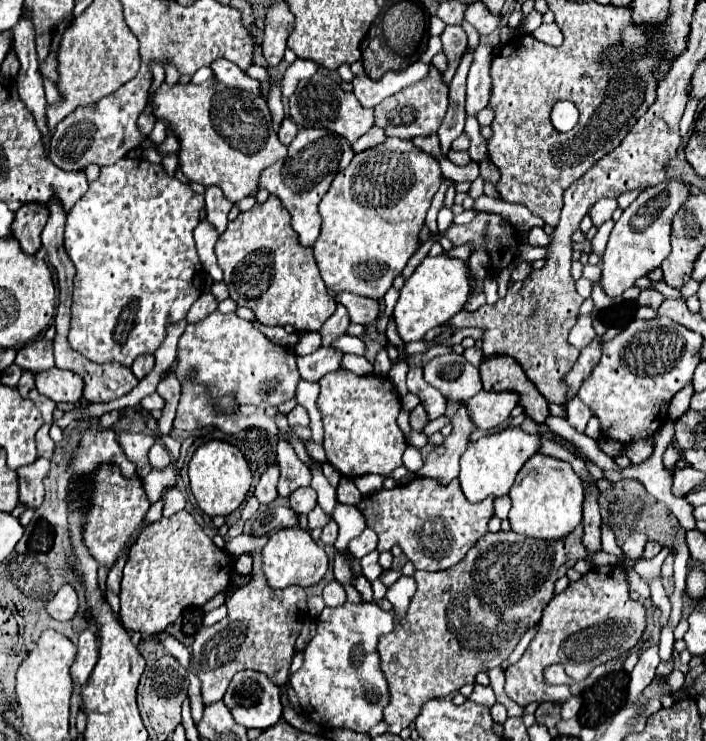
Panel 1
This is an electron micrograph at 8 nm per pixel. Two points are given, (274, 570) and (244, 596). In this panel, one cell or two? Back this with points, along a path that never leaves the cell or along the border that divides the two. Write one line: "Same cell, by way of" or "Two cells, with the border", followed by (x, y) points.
Two cells, with the border (262, 551), (262, 570), (268, 584), (273, 589), (286, 589), (291, 585), (298, 585), (304, 588)

